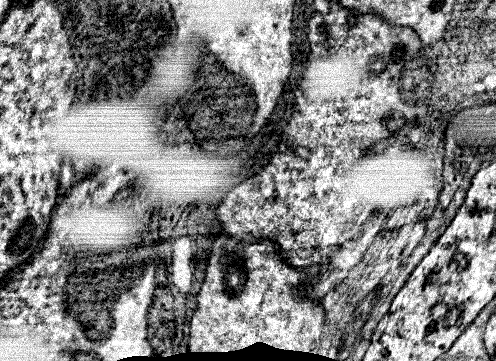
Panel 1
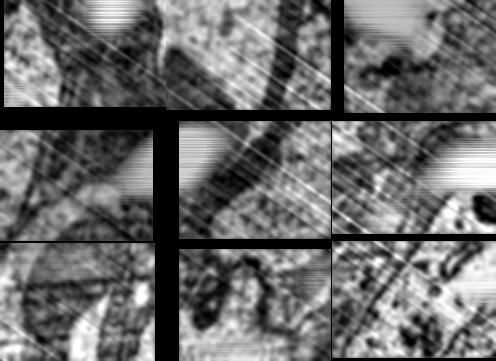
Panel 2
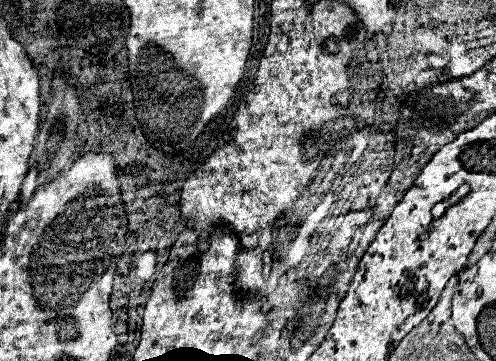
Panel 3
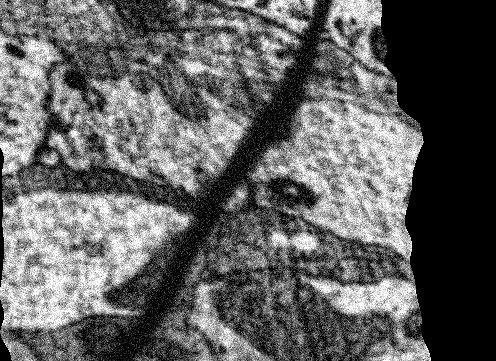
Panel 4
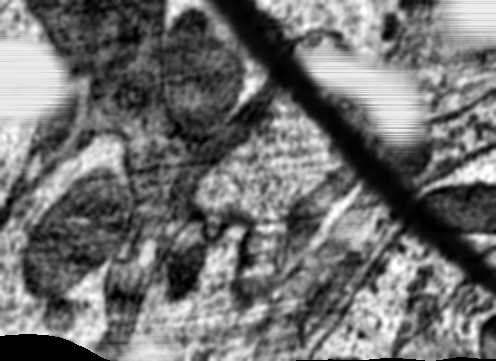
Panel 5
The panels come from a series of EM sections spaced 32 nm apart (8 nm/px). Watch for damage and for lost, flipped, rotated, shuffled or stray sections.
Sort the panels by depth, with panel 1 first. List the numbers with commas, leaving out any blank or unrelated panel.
1, 4, 2, 3, 5

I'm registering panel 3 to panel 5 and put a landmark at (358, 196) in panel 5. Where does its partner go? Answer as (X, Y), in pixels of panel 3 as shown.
(329, 209)

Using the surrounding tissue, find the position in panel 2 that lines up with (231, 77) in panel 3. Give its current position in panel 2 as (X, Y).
(256, 101)

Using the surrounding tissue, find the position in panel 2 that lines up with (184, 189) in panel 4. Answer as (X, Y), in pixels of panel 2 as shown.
(284, 136)

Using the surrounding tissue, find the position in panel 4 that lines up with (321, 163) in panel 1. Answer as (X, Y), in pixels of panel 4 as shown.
(206, 158)

